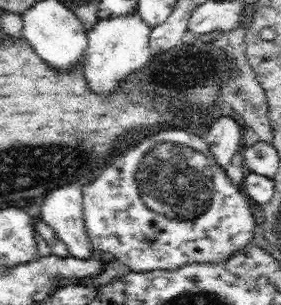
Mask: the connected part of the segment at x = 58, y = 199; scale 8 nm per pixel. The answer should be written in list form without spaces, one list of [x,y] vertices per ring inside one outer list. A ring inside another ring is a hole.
[[[79,183],[69,184],[45,195],[39,219],[63,240],[69,256],[87,259],[94,247],[85,227],[81,189]]]

